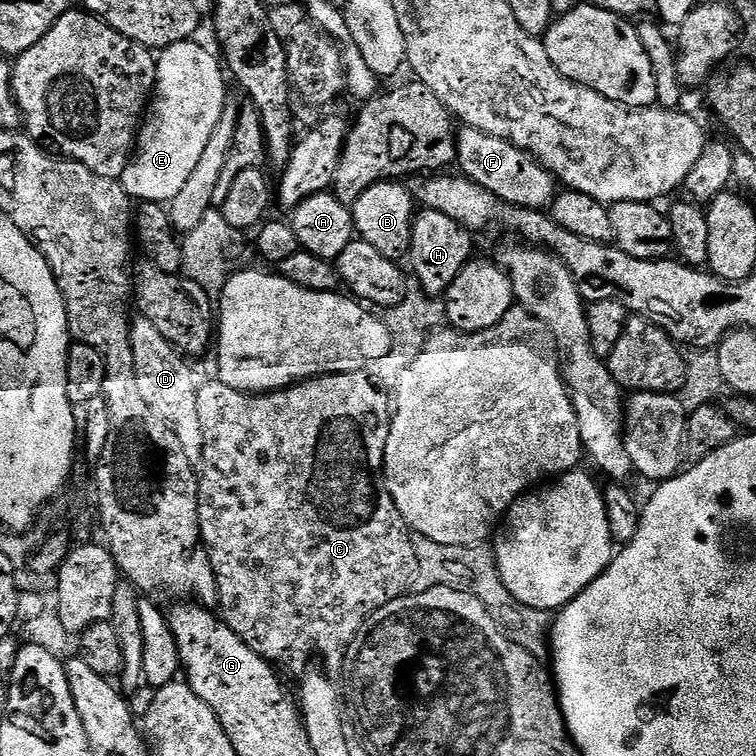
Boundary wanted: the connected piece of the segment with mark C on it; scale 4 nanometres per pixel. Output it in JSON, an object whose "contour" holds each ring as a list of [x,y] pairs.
{"contour":[[[367,371],[336,372],[333,376],[317,376],[297,382],[291,388],[278,392],[253,394],[239,392],[226,386],[219,378],[209,384],[201,383],[198,394],[198,422],[202,422],[202,465],[198,472],[200,481],[200,538],[208,551],[210,566],[218,582],[218,612],[225,624],[269,664],[304,664],[315,652],[321,652],[330,663],[341,663],[346,649],[364,623],[382,606],[397,600],[409,591],[413,576],[417,572],[416,551],[412,545],[413,533],[399,513],[398,506],[384,484],[384,459],[386,458],[387,436],[390,434],[393,405]]]}

